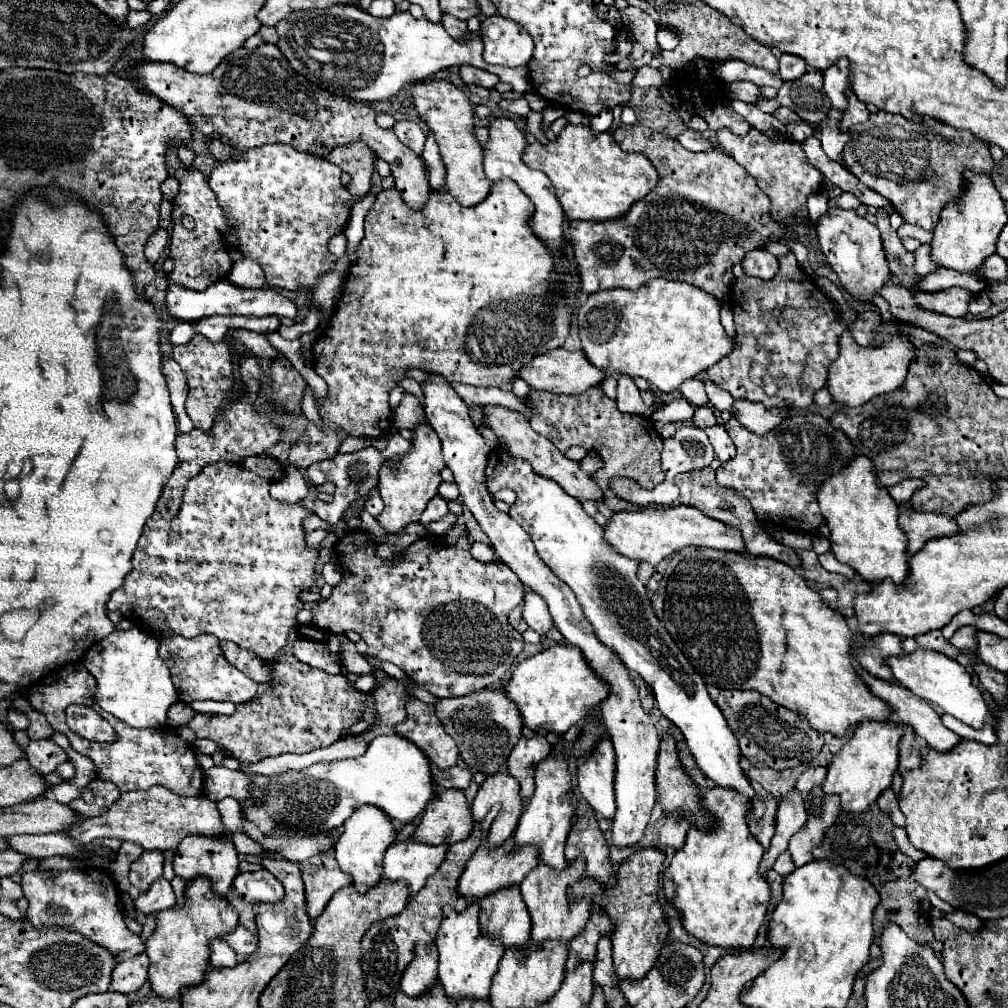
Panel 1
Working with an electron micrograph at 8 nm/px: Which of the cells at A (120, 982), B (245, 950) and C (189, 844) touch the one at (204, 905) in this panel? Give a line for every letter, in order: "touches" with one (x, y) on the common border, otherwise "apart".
A: touches (148, 965)
B: touches (230, 932)
C: touches (210, 886)

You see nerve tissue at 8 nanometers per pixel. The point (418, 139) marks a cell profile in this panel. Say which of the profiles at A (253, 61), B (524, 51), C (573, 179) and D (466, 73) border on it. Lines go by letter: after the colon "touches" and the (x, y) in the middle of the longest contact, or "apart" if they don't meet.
A: touches (404, 143)
B: apart
C: apart
D: apart

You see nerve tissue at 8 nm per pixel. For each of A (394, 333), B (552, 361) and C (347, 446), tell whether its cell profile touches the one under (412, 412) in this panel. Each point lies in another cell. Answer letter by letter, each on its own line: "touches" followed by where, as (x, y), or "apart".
A: touches (391, 420)
B: apart
C: apart

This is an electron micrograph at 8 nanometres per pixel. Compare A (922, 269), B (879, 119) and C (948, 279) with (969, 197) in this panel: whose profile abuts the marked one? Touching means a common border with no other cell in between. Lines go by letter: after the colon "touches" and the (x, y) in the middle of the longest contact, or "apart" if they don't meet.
A: touches (930, 257)
B: touches (960, 195)
C: touches (963, 273)

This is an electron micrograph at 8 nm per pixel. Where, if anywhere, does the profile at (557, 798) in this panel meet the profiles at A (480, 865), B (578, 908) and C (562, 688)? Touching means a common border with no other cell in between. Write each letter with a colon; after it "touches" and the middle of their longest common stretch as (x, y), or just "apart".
A: touches (525, 846)
B: touches (553, 868)
C: apart

